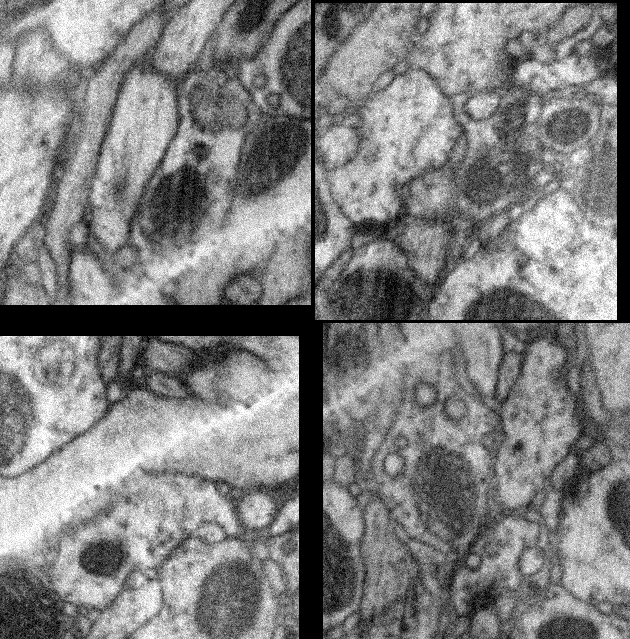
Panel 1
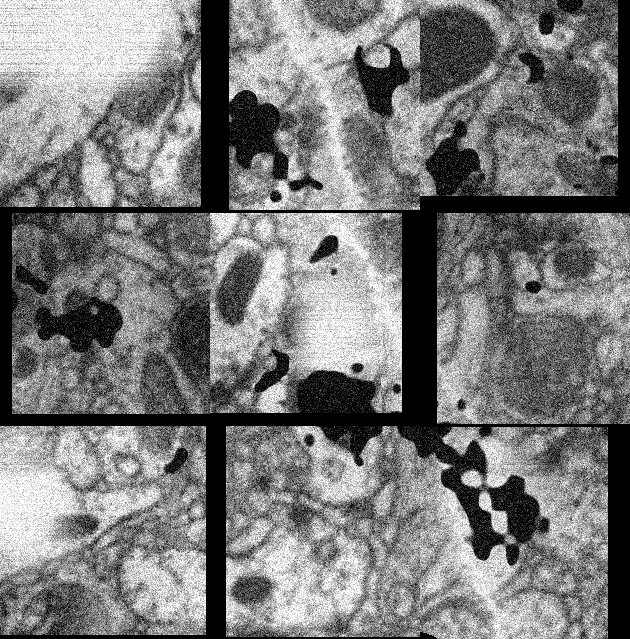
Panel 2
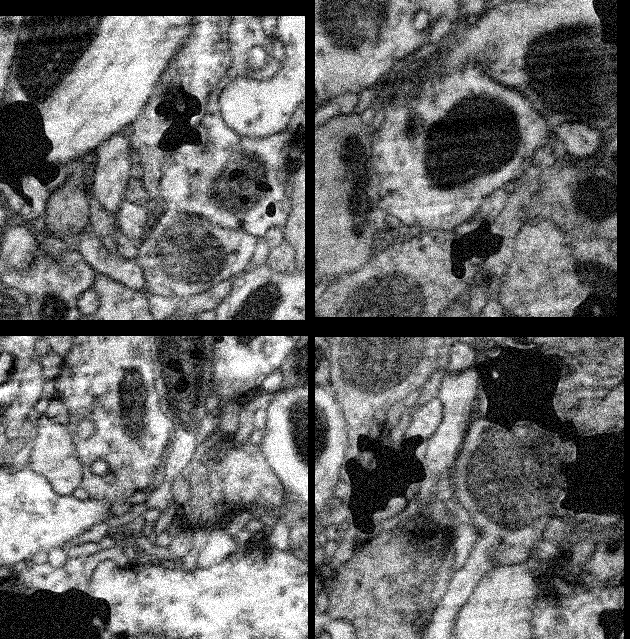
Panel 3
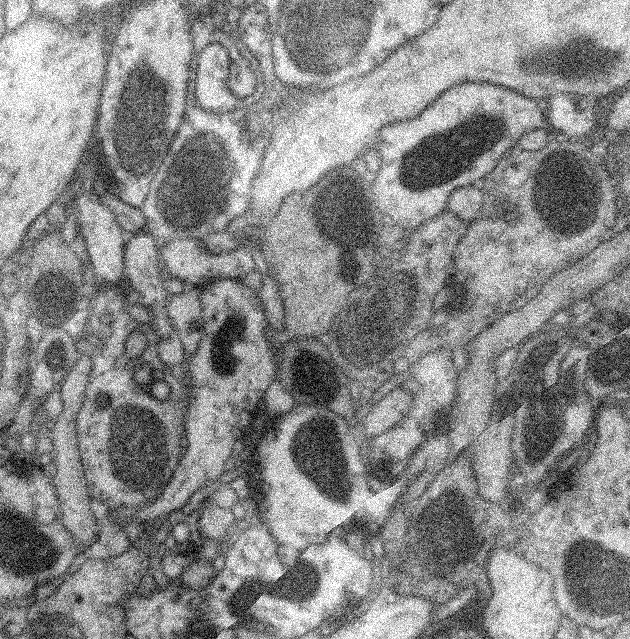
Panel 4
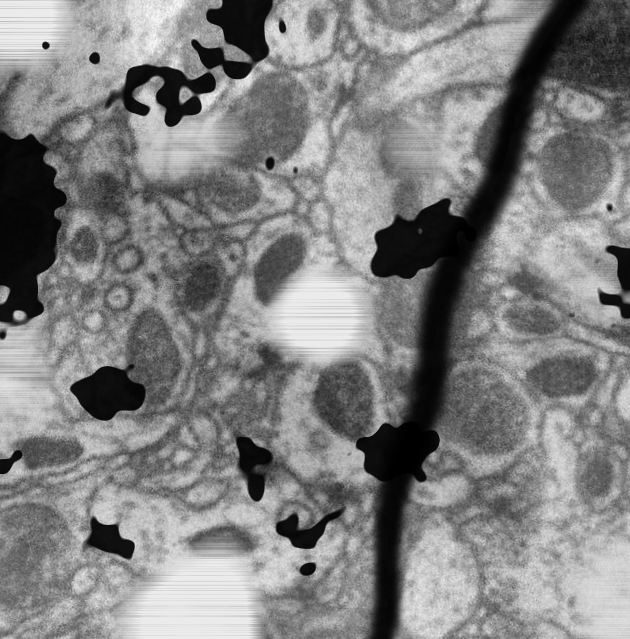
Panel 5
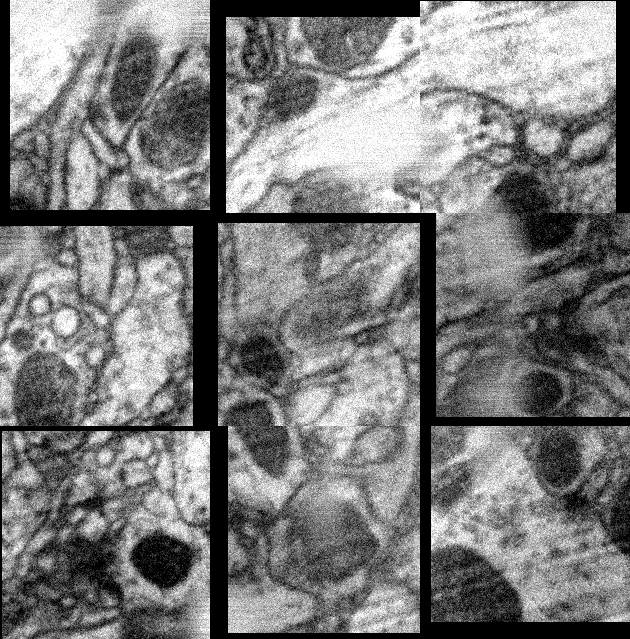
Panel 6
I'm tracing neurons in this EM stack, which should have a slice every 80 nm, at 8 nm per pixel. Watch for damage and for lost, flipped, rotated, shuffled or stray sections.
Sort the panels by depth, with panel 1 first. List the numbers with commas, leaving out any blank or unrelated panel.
1, 6, 4, 5, 2, 3

